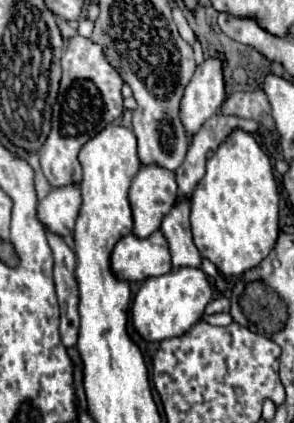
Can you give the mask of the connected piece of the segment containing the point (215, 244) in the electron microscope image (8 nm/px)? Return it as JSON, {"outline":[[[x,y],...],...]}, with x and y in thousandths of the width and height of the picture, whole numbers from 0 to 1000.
{"outline":[[[816,300],[789,305],[789,314],[769,324],[762,338],[728,357],[728,366],[701,385],[701,414],[667,437],[653,456],[653,556],[660,574],[687,608],[714,612],[762,650],[823,650],[830,641],[871,631],[905,603],[932,589],[932,574],[946,565],[946,442],[932,428],[932,404],[918,371],[891,357],[878,333],[823,310]]]}

